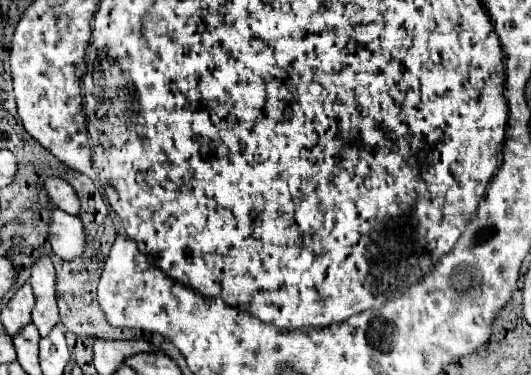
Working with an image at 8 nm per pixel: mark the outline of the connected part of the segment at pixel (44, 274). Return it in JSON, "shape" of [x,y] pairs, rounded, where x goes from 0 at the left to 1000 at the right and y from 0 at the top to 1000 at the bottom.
{"shape":[[[75,683],[56,709],[56,757],[64,768],[64,827],[60,827],[60,859],[75,880],[79,896],[90,896],[90,885],[113,859],[109,848],[109,795],[105,795],[105,725],[94,683]]]}

